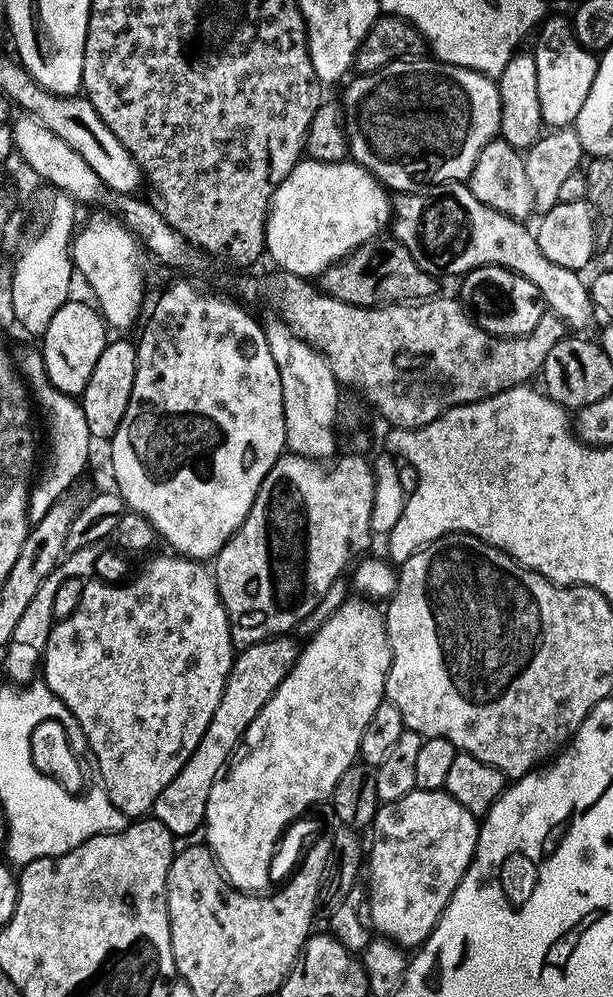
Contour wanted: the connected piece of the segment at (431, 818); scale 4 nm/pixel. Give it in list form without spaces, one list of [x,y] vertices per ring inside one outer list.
[[[417,790],[397,800],[381,803],[380,807],[376,809],[376,816],[372,819],[370,825],[371,832],[372,844],[370,840],[370,847],[366,852],[366,872],[369,872],[372,877],[366,880],[366,887],[368,889],[368,913],[372,919],[373,929],[383,939],[392,940],[405,950],[419,949],[420,945],[427,940],[429,934],[434,930],[436,923],[440,921],[440,915],[446,910],[446,906],[450,902],[454,890],[460,885],[462,878],[466,874],[466,870],[470,866],[472,856],[476,852],[476,838],[478,835],[477,817],[471,816],[466,810],[466,806],[459,804],[447,790],[441,790],[439,792],[422,792]]]

